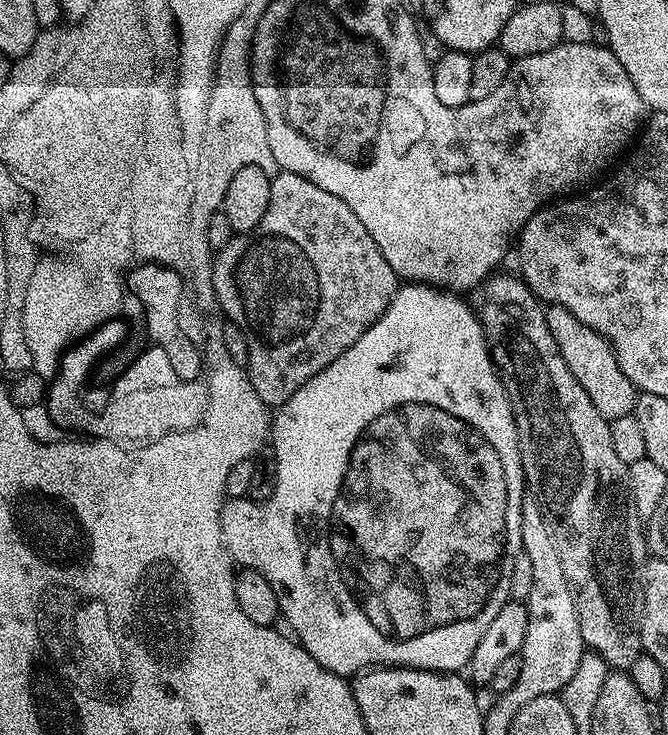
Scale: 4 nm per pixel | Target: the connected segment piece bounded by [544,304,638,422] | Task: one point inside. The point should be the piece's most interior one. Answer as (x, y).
(591, 359)

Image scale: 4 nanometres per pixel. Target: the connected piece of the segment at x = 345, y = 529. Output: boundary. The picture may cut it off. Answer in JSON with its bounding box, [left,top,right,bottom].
[220,282,526,674]

